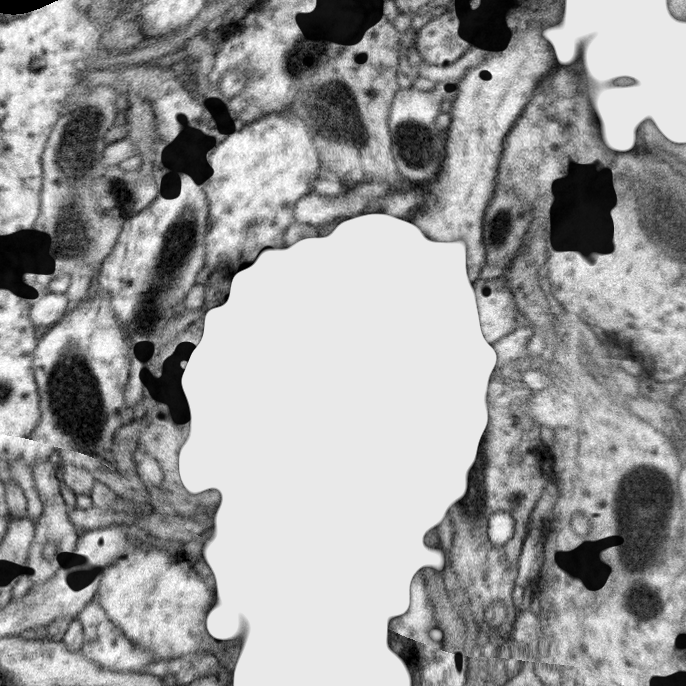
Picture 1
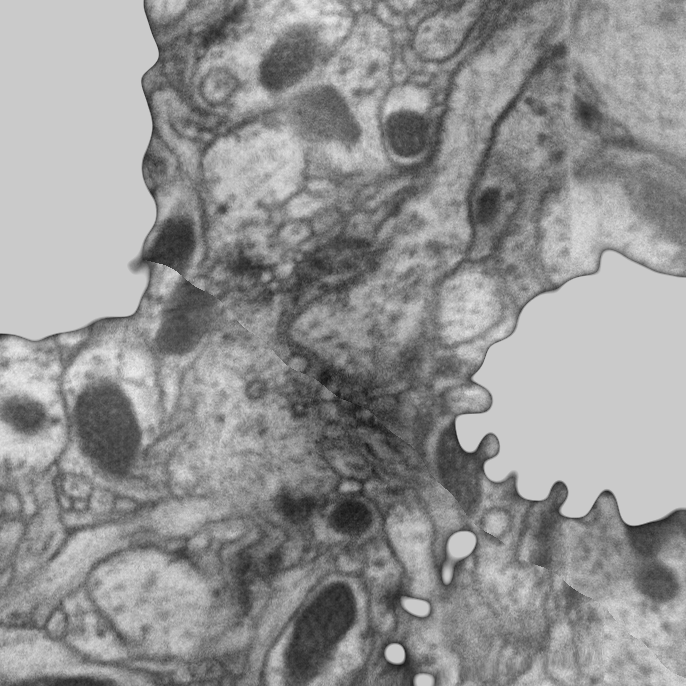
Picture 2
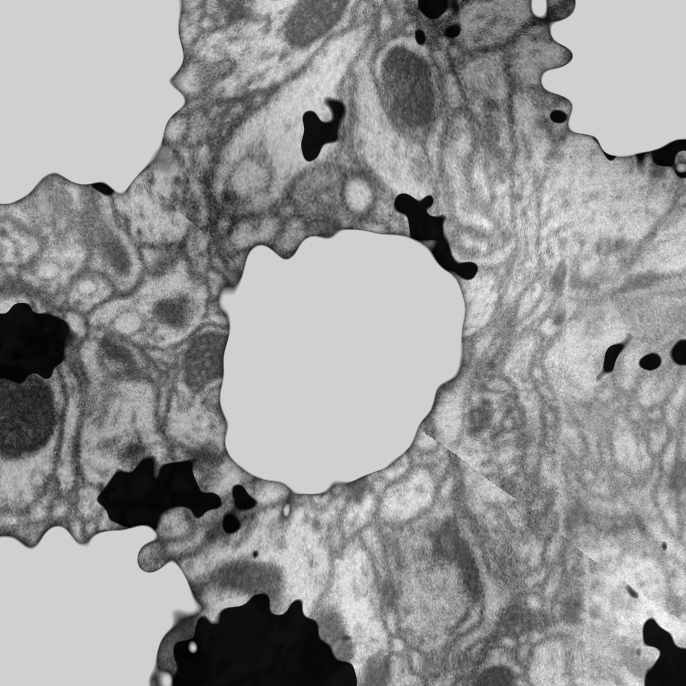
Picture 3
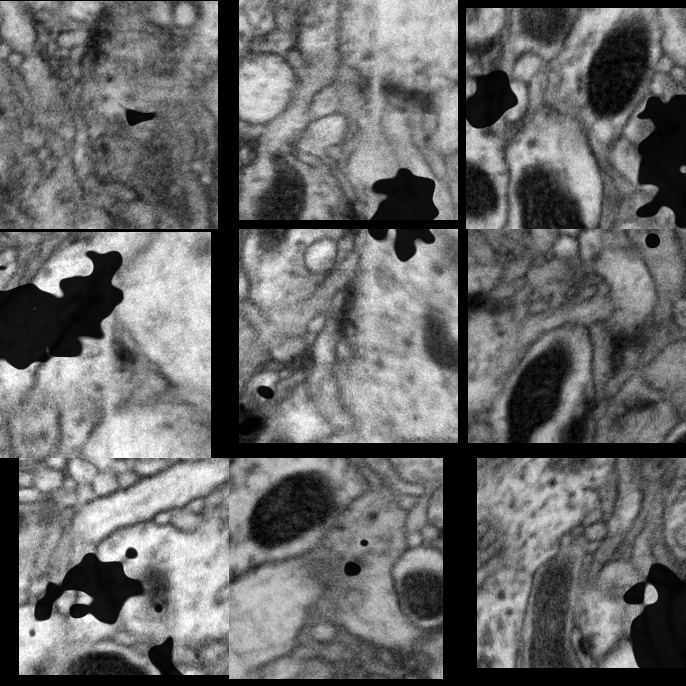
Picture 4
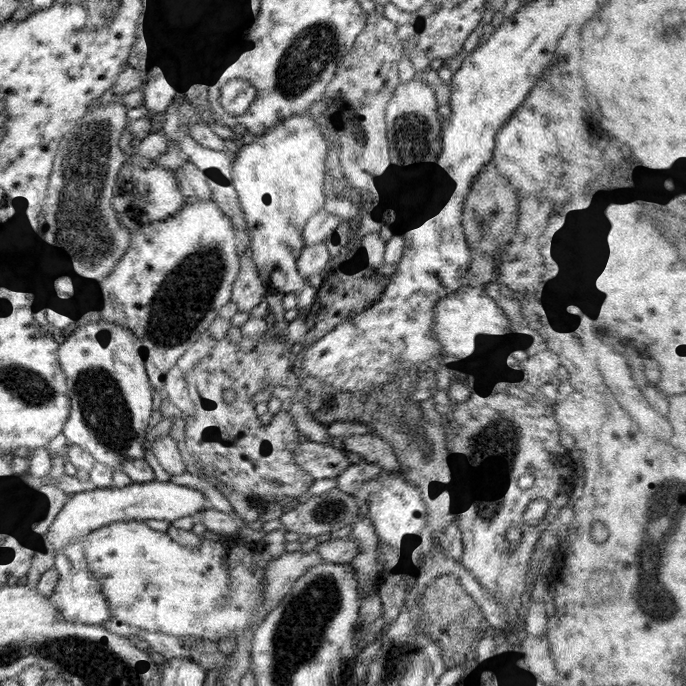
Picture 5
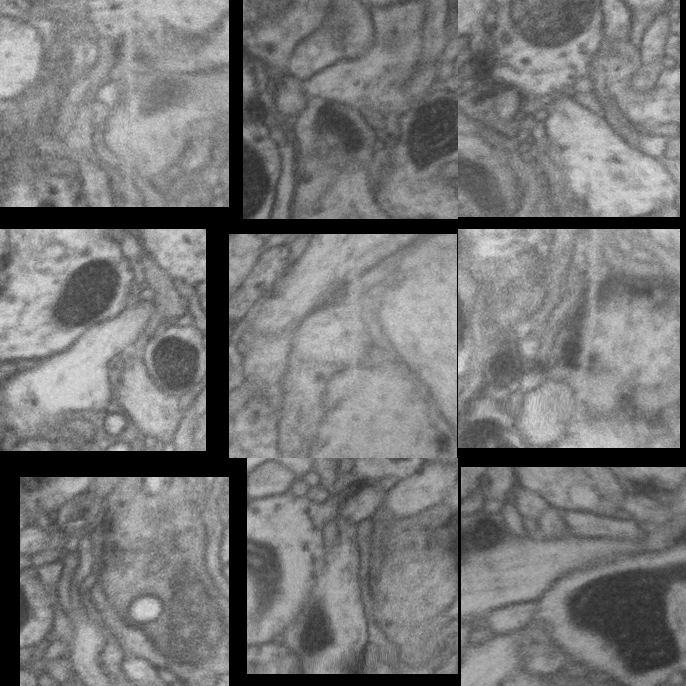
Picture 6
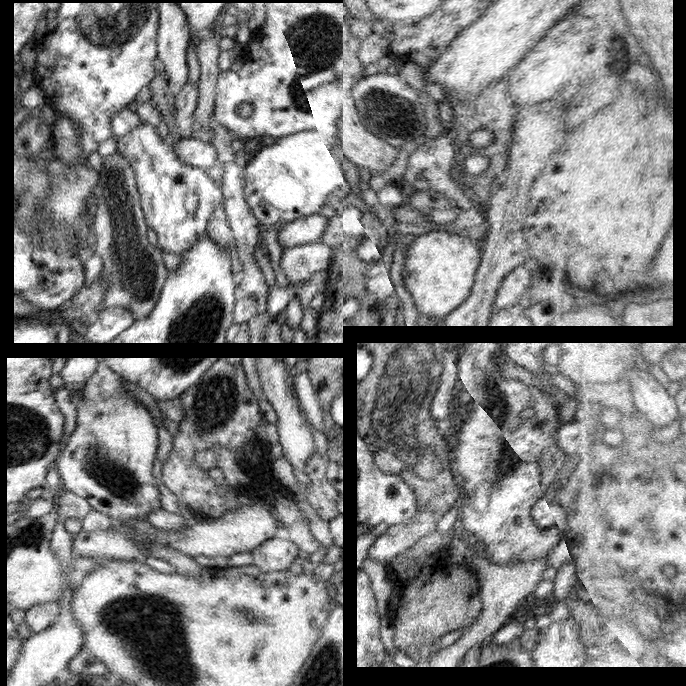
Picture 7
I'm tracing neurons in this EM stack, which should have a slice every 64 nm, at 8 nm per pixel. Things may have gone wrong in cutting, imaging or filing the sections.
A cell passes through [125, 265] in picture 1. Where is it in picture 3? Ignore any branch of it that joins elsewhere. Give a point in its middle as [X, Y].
[171, 304]

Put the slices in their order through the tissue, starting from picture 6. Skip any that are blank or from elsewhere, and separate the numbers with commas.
6, 3, 7, 4, 5, 2, 1

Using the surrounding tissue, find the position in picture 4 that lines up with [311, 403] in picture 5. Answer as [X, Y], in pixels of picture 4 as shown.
[92, 152]

